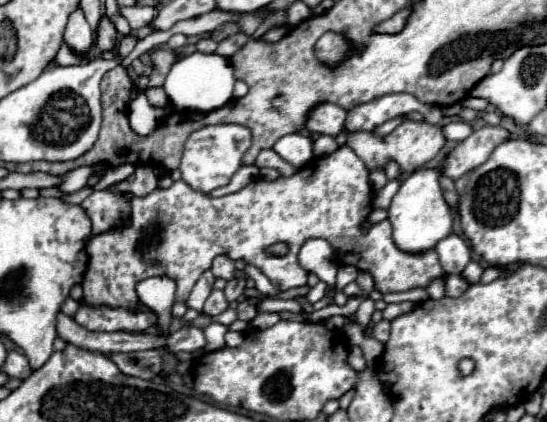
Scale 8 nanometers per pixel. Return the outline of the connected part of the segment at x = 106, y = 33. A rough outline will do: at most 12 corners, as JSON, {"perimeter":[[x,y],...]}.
{"perimeter":[[107,16],[97,28],[97,44],[87,58],[101,58],[103,50],[111,52],[117,32]]}

